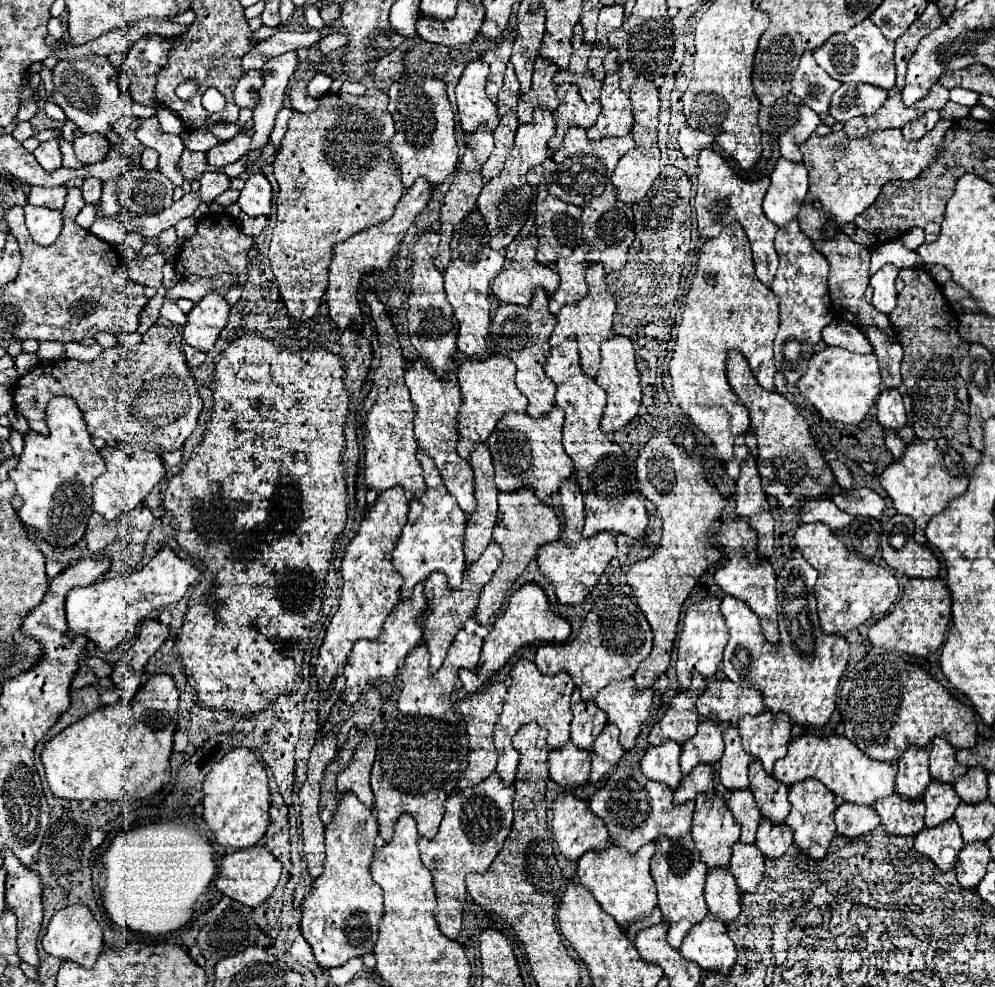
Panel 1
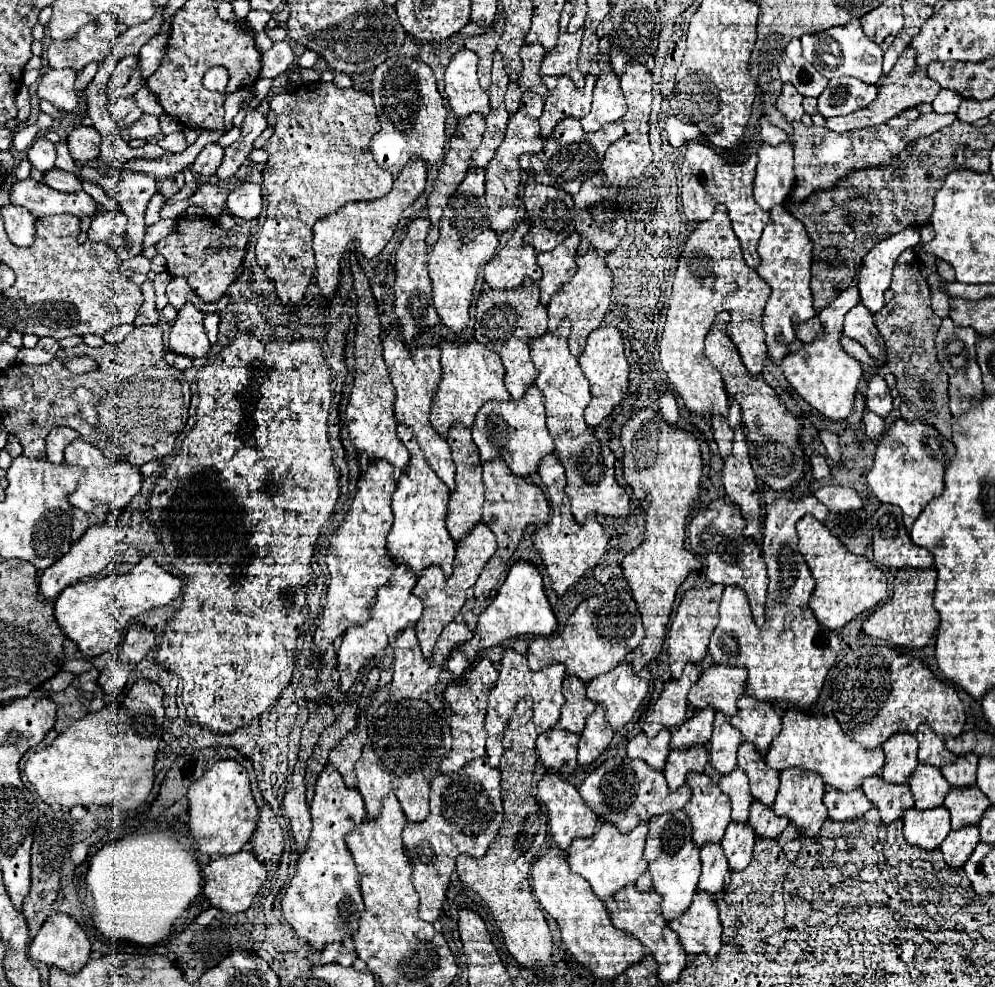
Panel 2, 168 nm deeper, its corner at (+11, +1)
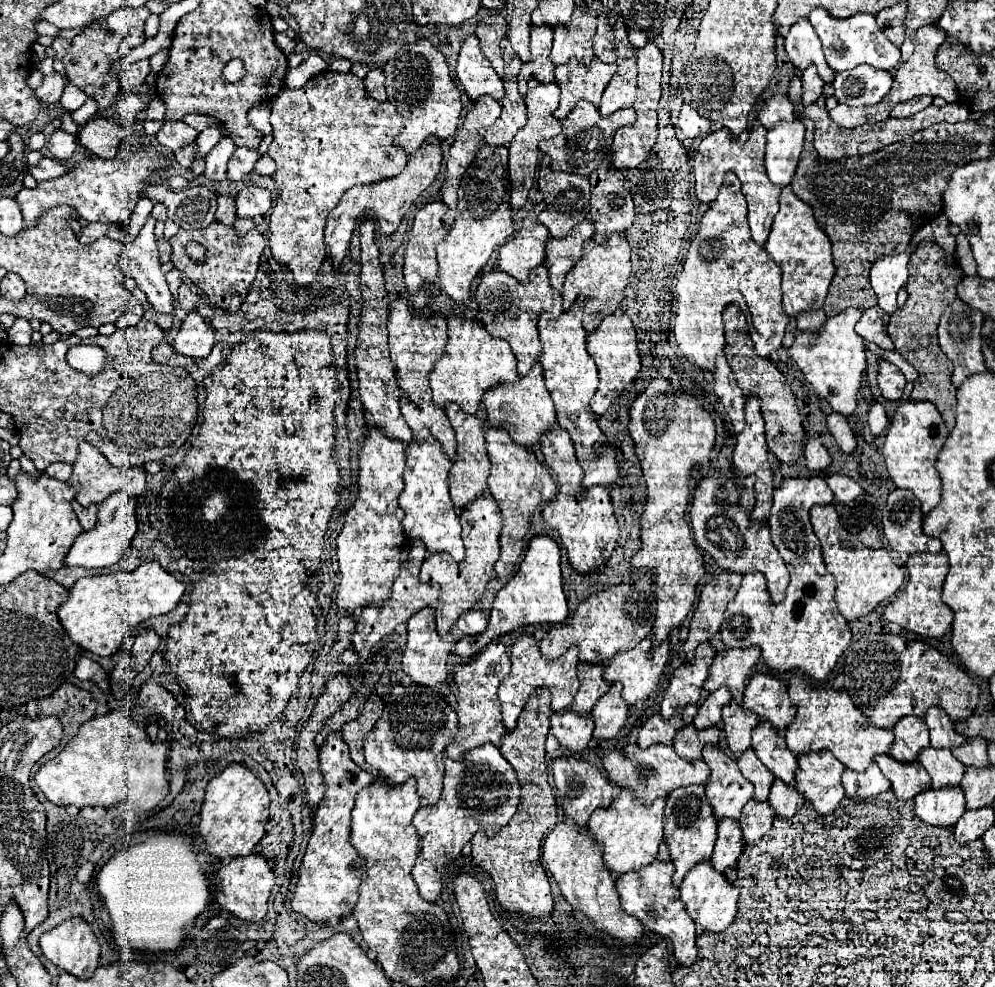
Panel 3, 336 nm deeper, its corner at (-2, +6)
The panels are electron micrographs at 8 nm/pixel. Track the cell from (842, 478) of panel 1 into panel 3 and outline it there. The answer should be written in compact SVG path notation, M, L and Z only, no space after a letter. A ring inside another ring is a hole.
M807 441L805 445L805 461L807 461L807 467L813 469L813 471L823 471L831 465L831 455L829 451L819 443L819 441Z

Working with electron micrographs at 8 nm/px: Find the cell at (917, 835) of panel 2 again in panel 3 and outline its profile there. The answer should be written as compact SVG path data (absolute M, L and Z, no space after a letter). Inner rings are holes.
M943 787L943 791L923 791L915 797L915 813L921 821L935 827L953 827L965 811L961 787Z

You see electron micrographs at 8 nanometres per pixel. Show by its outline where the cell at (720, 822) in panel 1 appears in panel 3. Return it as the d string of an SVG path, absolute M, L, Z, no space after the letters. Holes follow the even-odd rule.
M703 747L703 761L711 769L705 793L715 819L739 819L745 803L753 799L751 783L743 779L737 761L719 747Z

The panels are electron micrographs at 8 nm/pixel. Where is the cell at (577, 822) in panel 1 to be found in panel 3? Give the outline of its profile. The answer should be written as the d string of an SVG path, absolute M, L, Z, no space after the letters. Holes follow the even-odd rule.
M561 757L553 761L553 781L557 787L557 795L563 797L563 809L565 815L577 825L577 827L587 827L587 821L595 809L605 809L611 805L613 797L613 787L607 781L607 777L597 771L593 765L575 759L575 757Z

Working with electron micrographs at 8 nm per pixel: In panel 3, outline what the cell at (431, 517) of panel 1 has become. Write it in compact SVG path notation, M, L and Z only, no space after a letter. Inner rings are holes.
M401 397L401 413L415 437L413 443L407 445L407 449L405 449L405 455L407 455L407 465L403 471L405 487L399 495L399 507L405 511L401 527L411 541L415 541L415 539L423 541L429 555L447 551L455 561L463 561L465 547L463 547L463 539L461 539L461 523L459 523L455 507L449 499L451 461L443 455L443 449L439 447L437 439L431 435L429 427L423 423L421 411L405 397Z

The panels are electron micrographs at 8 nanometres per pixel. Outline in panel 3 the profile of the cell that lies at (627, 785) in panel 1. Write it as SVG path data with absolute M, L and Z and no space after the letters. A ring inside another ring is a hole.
M627 745L621 751L611 751L603 759L603 767L611 783L615 783L617 787L629 789L645 805L653 803L659 797L669 795L679 787L705 785L709 781L709 767L703 761L687 763L679 759L673 747L663 747L663 745L651 745L649 749L641 749L639 745Z

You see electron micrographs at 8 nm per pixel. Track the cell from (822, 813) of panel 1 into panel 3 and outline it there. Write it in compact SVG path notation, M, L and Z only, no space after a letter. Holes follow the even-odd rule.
M829 751L799 755L797 763L795 791L803 795L819 815L833 813L845 797L841 785L841 775L845 771L843 763Z

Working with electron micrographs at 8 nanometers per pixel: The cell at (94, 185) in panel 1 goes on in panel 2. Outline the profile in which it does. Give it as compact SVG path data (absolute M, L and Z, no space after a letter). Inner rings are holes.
M52 168L50 172L44 172L42 182L54 190L60 190L60 192L78 192L82 188L80 180L74 174L60 170L60 168Z

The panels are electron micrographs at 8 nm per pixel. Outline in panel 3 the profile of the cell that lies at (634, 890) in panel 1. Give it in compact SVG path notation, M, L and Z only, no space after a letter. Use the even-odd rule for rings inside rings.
M621 789L617 799L607 809L599 809L591 815L589 833L593 841L603 847L603 863L615 877L629 871L639 871L657 859L657 849L663 843L663 809L665 799L643 805L631 797L631 791Z

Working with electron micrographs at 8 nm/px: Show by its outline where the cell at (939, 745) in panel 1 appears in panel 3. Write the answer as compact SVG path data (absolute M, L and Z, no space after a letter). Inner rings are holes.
M929 707L925 715L925 723L931 733L931 747L937 749L955 749L965 743L963 735L955 733L955 725L949 715L939 707Z

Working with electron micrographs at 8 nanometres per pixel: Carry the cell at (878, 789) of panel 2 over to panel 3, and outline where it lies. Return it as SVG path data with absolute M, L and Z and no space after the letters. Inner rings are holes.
M879 755L875 759L883 775L891 781L891 789L897 799L913 799L931 787L931 779L921 763L899 763L889 755Z

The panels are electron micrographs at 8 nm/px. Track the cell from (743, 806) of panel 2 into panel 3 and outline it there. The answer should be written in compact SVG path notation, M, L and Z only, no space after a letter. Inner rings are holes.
M753 749L745 751L739 759L737 759L737 765L743 773L743 777L755 785L755 801L765 801L767 795L769 795L769 789L771 789L771 783L773 783L773 775L771 771L757 759L757 755L753 753Z

